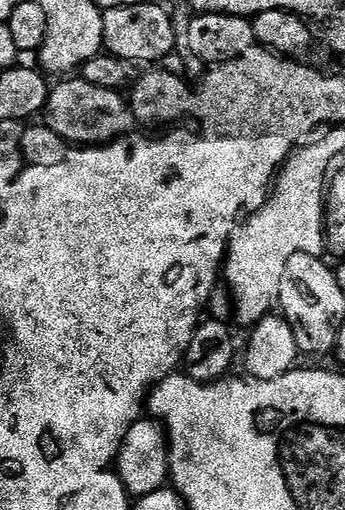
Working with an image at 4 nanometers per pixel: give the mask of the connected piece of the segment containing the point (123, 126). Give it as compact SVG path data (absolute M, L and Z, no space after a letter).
M68 77L51 88L48 96L48 106L46 108L47 126L51 127L54 133L58 133L58 137L62 137L65 144L68 145L103 145L111 143L113 139L119 139L129 134L130 128L133 126L132 108L127 98L123 99L120 91L111 91L110 89L102 89L98 85L88 83L83 77Z

